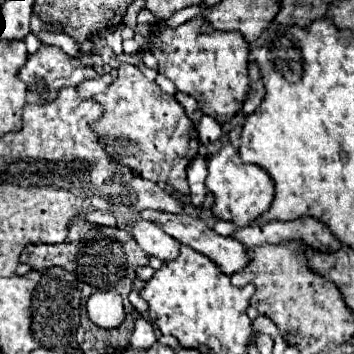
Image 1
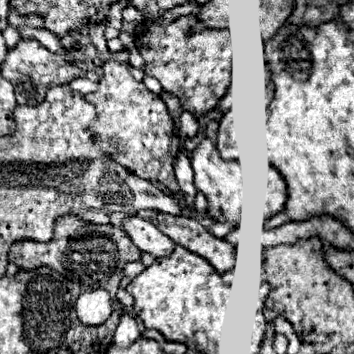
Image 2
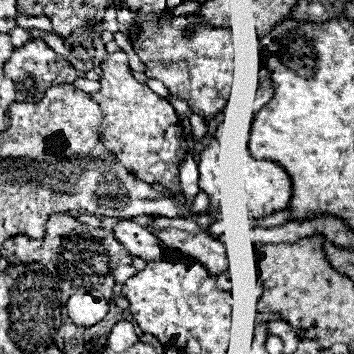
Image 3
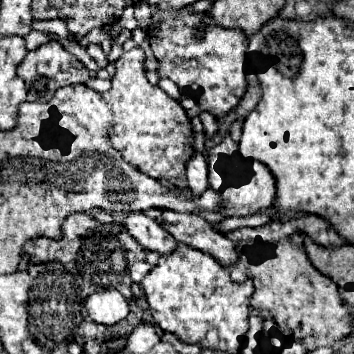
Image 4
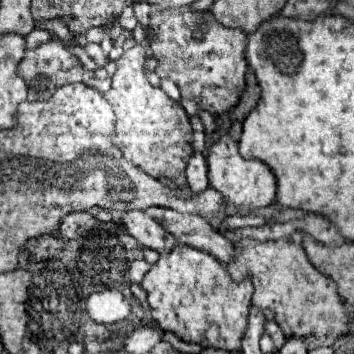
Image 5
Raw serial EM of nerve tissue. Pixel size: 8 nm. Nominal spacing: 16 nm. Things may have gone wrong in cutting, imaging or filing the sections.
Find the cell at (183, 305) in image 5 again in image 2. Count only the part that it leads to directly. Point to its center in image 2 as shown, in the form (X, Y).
(180, 293)

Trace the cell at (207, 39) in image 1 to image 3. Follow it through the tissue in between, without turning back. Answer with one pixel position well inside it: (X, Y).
(195, 63)

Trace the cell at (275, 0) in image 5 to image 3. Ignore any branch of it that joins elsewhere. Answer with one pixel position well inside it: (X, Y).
(263, 10)

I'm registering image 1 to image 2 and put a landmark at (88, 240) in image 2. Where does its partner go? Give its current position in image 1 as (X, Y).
(97, 242)

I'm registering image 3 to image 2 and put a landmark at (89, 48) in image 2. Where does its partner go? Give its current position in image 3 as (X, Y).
(90, 50)

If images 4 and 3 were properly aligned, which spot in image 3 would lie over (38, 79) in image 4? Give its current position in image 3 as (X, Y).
(26, 77)

